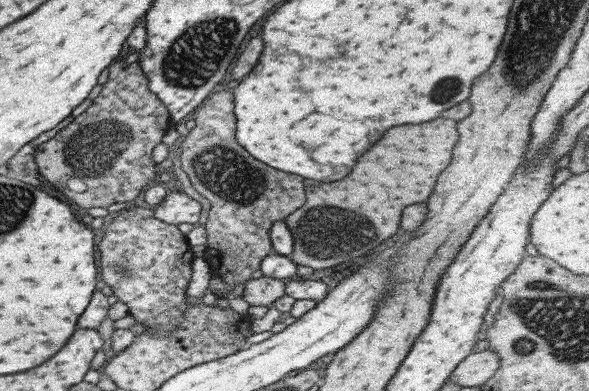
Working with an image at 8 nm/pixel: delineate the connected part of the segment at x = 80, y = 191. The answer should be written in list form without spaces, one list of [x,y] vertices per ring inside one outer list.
[[[117,61],[110,64],[108,69],[108,81],[102,84],[100,92],[86,111],[57,131],[51,140],[37,145],[33,154],[38,173],[70,201],[86,210],[89,207],[106,208],[112,203],[133,203],[142,187],[155,177],[152,148],[160,143],[170,127],[169,113],[165,105],[148,89],[148,79],[137,61],[127,66],[124,66],[123,61]]]

